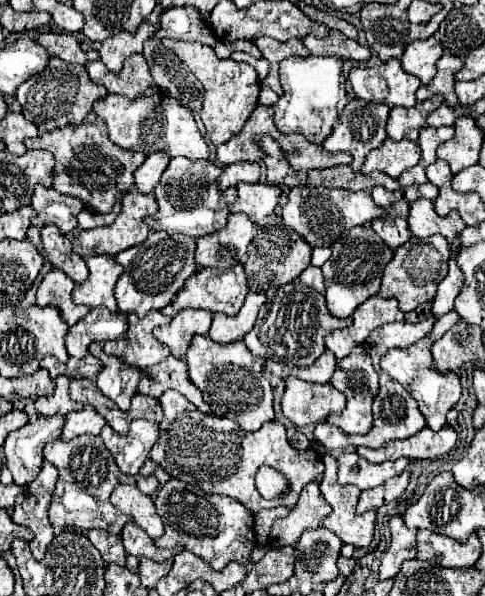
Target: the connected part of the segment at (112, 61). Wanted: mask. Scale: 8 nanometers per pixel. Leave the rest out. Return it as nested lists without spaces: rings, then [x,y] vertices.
[[[142,22],[136,34],[130,32],[118,32],[102,42],[90,42],[90,40],[82,40],[80,46],[84,50],[98,50],[100,60],[106,64],[108,70],[112,72],[120,72],[122,70],[122,62],[132,56],[142,52],[142,44],[144,40],[148,40],[152,34],[156,32],[156,26],[150,22]]]

